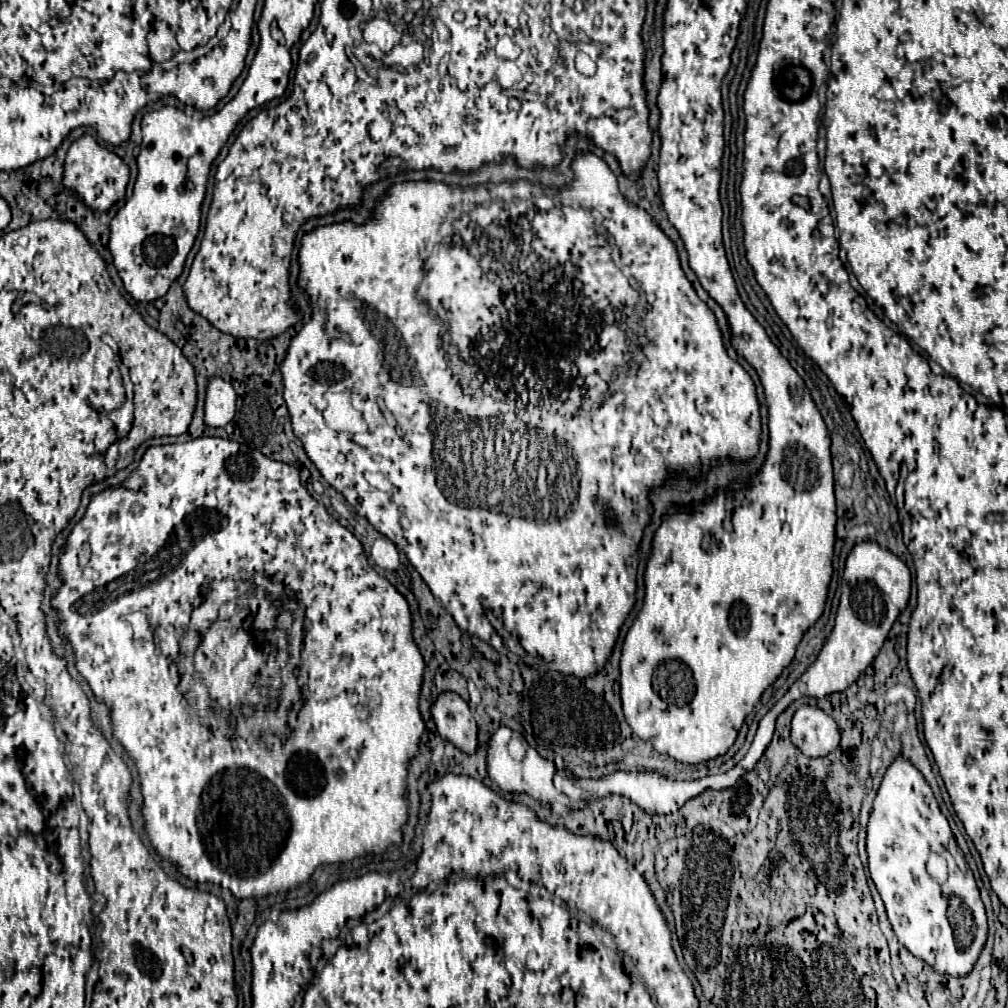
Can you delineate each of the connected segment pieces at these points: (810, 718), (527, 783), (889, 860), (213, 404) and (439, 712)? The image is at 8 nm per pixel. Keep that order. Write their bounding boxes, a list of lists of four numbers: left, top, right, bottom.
[[791,706,839,758],[487,728,556,806],[867,756,987,978],[205,376,235,428],[431,692,479,754]]

